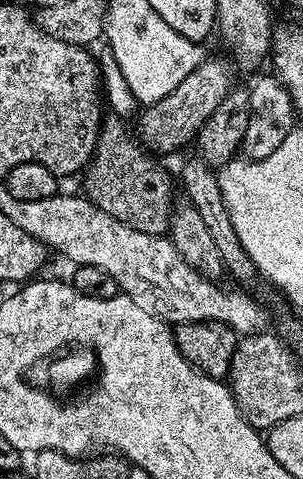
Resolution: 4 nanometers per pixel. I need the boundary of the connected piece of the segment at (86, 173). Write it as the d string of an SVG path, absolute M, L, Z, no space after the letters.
M109 113L107 117L100 123L100 135L96 141L96 151L92 153L92 159L89 160L86 169L83 171L82 179L84 178L84 190L82 189L83 197L89 198L98 208L102 208L102 212L108 213L110 216L114 216L114 220L122 220L122 224L130 224L130 228L138 228L138 232L146 232L147 234L158 234L161 236L168 233L168 222L171 221L174 213L174 202L172 206L172 178L155 162L152 158L147 158L145 147L141 145L135 137L132 138L128 135L125 119L119 118L117 114Z

